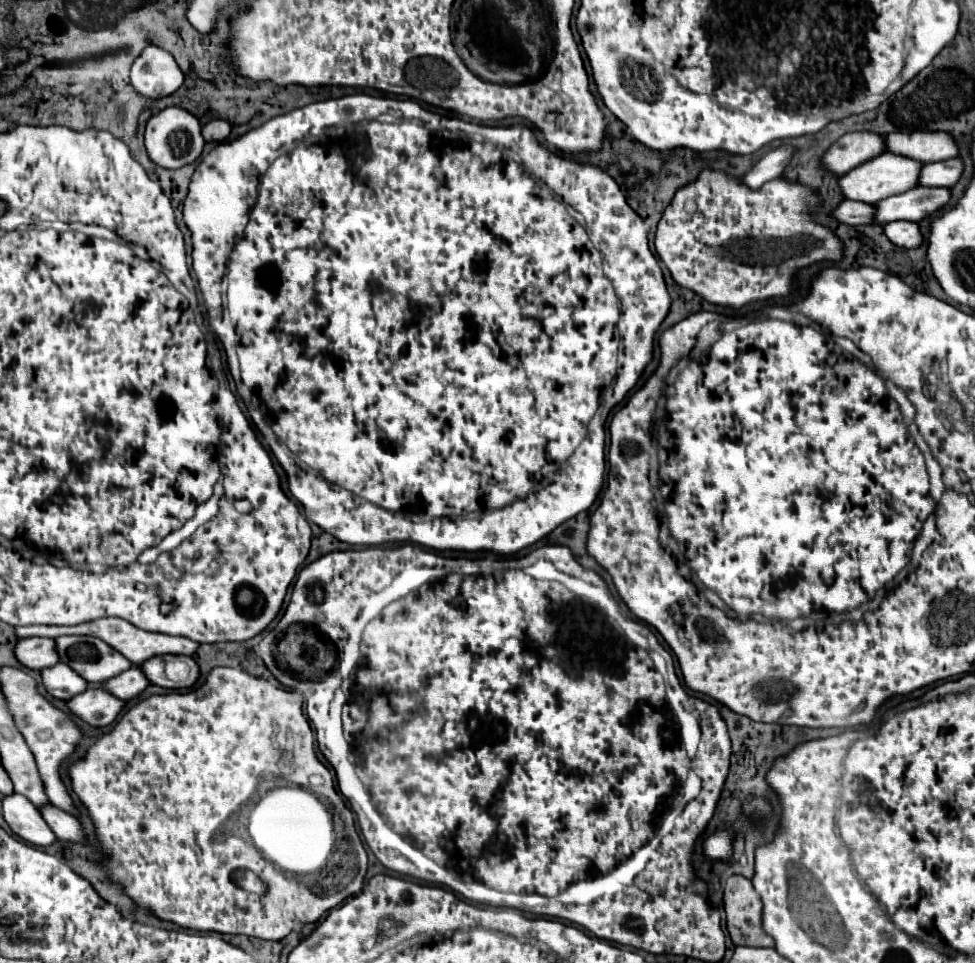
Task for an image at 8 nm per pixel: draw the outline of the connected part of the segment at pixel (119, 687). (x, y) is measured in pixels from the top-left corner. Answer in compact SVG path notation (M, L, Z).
M132 666L130 670L126 670L126 674L120 674L118 678L114 678L114 682L106 682L104 686L108 690L112 690L112 694L116 694L122 700L130 700L136 698L140 692L144 692L148 688L148 678L142 672L140 666Z

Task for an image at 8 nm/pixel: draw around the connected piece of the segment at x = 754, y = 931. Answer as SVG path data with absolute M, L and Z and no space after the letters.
M740 874L728 878L724 888L728 932L736 946L774 946L762 930L762 902L752 882Z

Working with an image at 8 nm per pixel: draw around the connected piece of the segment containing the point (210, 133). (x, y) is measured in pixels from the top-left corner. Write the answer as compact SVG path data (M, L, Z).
M210 120L208 124L202 126L202 136L206 142L224 142L230 134L230 124L226 120Z

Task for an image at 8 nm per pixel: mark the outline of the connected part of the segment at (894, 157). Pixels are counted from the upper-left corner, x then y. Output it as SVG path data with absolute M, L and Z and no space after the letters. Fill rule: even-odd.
M884 152L880 156L876 156L874 160L868 160L864 164L860 164L858 168L850 170L848 174L844 174L840 178L840 188L842 194L848 200L860 200L860 202L868 202L868 204L876 204L888 196L894 194L902 194L914 186L918 186L918 178L920 178L920 170L922 170L922 162L914 160L914 158L906 158L900 154L892 154L892 152Z

